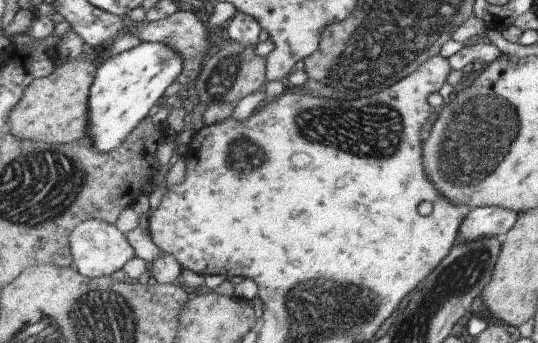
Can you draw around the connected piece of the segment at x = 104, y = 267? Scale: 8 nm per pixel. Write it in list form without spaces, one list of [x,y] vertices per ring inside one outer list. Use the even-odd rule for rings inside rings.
[[[89,220],[82,223],[71,236],[71,251],[75,267],[84,277],[92,279],[110,277],[112,273],[124,269],[128,261],[136,258],[136,249],[130,245],[128,237],[116,225],[103,220]]]

